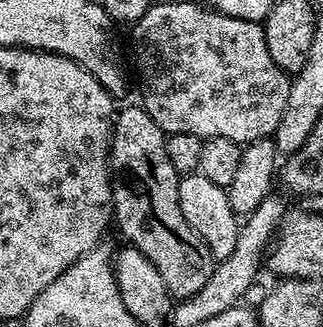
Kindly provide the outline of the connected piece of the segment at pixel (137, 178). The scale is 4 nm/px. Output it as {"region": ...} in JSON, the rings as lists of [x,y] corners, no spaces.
{"region":[[[140,104],[129,105],[118,112],[113,119],[113,135],[109,138],[109,172],[113,187],[113,215],[115,225],[121,228],[128,244],[134,249],[143,251],[151,263],[155,263],[155,271],[163,275],[163,283],[167,283],[169,296],[174,299],[193,297],[202,291],[211,279],[215,262],[213,252],[203,243],[203,239],[183,219],[183,210],[179,208],[179,175],[175,167],[171,167],[171,159],[167,159],[165,146],[166,134],[152,121],[151,115]]]}

